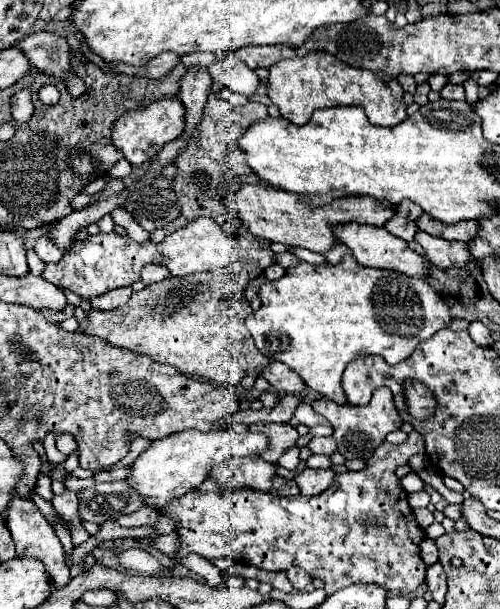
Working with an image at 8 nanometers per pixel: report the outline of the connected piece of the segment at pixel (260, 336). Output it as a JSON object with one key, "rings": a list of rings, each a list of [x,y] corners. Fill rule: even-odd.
{"rings":[[[345,256],[335,266],[313,266],[307,262],[299,262],[297,266],[289,268],[283,278],[263,284],[259,296],[263,306],[257,312],[249,314],[245,320],[255,346],[267,358],[279,360],[297,370],[297,374],[311,390],[323,394],[337,404],[347,404],[341,374],[349,362],[359,356],[377,354],[385,358],[387,364],[397,364],[411,356],[419,342],[431,338],[443,328],[449,328],[449,324],[453,322],[449,306],[445,306],[445,302],[437,298],[437,290],[433,290],[429,282],[409,278],[401,272],[357,266],[357,260],[353,256]]]}

